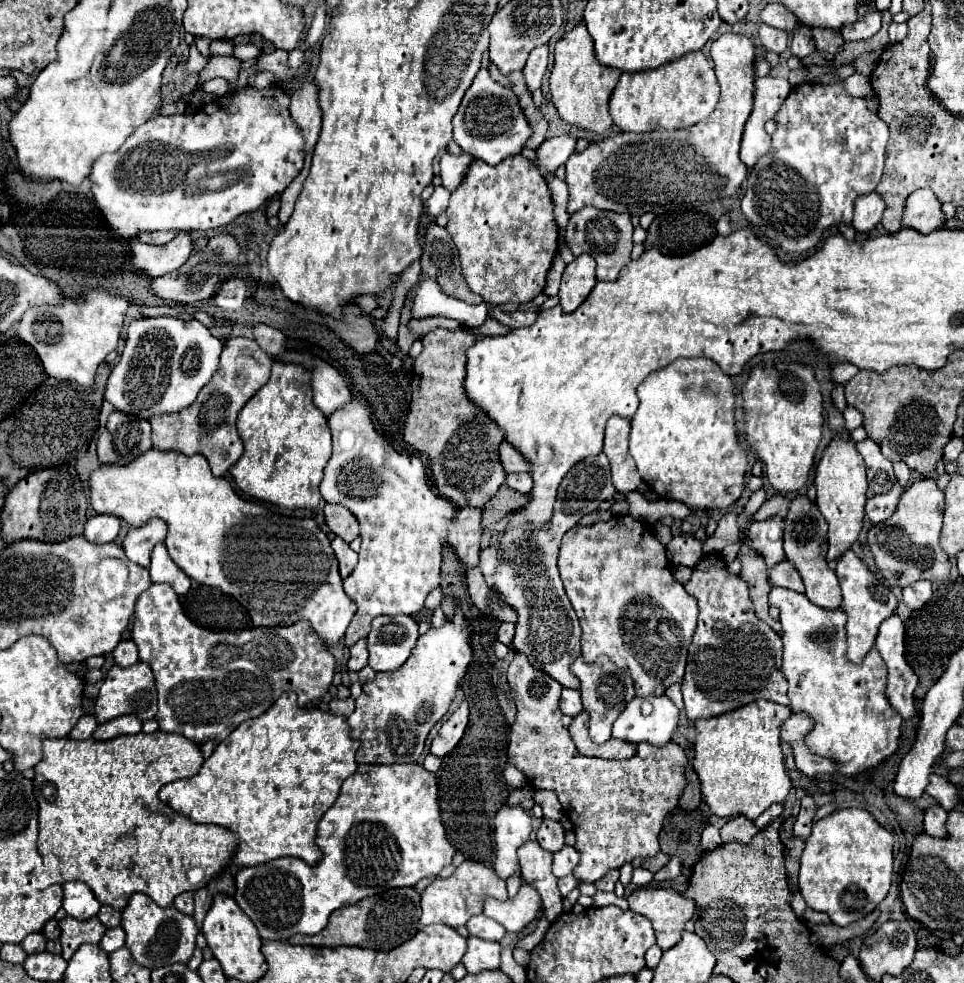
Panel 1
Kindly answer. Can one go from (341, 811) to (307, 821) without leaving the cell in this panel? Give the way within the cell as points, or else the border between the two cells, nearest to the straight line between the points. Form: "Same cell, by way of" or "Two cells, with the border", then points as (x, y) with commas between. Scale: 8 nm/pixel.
Two cells, with the border (322, 858), (322, 851), (316, 842), (319, 823), (323, 815), (335, 804), (345, 779), (355, 774)

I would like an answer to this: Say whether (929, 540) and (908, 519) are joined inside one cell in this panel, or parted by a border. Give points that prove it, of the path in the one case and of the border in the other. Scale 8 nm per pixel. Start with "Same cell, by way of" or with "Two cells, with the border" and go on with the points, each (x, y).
Same cell, by way of (921, 532)

